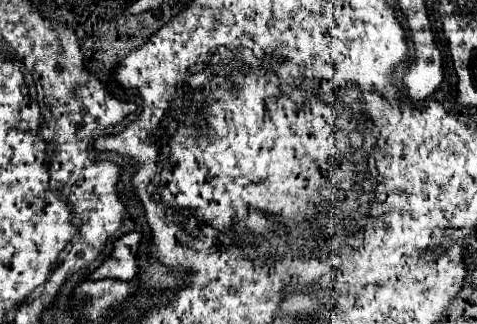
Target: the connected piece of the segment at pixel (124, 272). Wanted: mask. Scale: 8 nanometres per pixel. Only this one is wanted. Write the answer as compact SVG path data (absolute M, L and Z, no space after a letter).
M127 233L119 237L113 243L113 251L107 255L107 259L87 277L87 279L123 279L129 281L137 275L137 263L135 263L135 253L139 245L141 235L139 233Z

